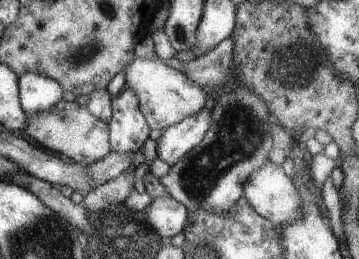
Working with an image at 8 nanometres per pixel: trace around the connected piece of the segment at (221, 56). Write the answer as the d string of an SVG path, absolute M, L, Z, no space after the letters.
M230 37L223 39L207 55L184 61L180 71L200 87L224 87L230 83L230 63L234 58L234 41Z

